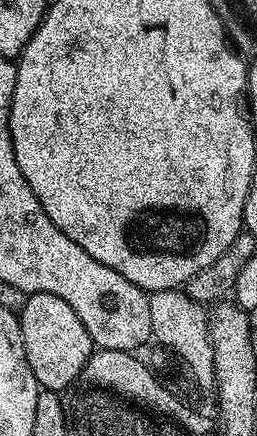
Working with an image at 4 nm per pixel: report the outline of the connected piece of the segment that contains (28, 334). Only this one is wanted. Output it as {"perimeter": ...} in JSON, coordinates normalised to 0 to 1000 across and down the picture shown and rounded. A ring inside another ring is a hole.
{"perimeter":[[[160,670],[109,674],[105,695],[70,725],[82,771],[97,780],[97,817],[156,888],[245,899],[288,885],[300,862],[362,810],[354,773],[346,761],[331,761],[331,743],[315,743],[300,716],[284,716],[284,706],[268,706],[268,697],[237,688],[237,679]]]}

